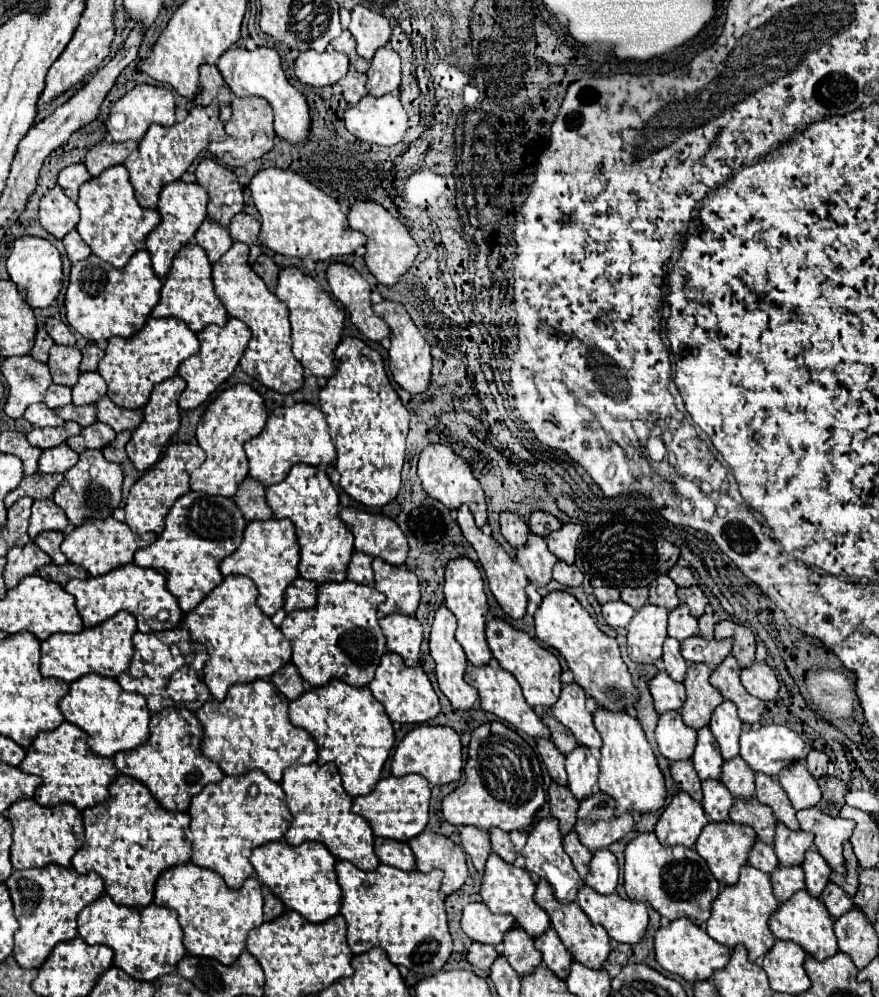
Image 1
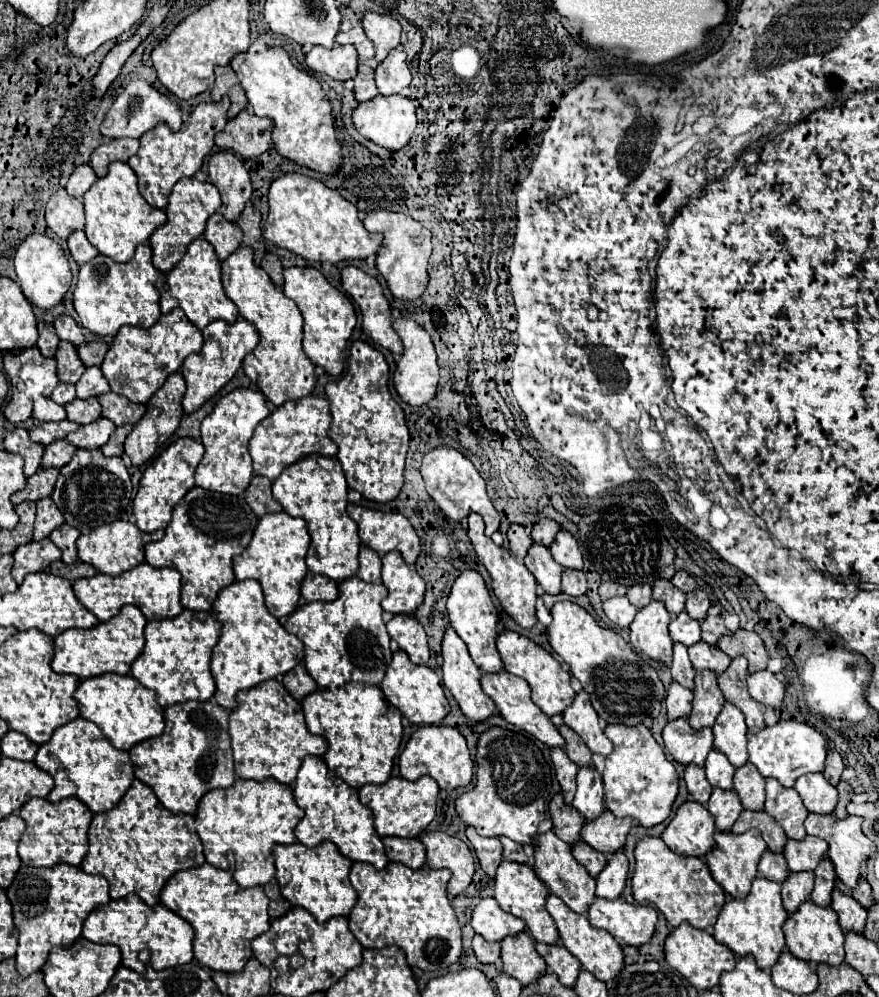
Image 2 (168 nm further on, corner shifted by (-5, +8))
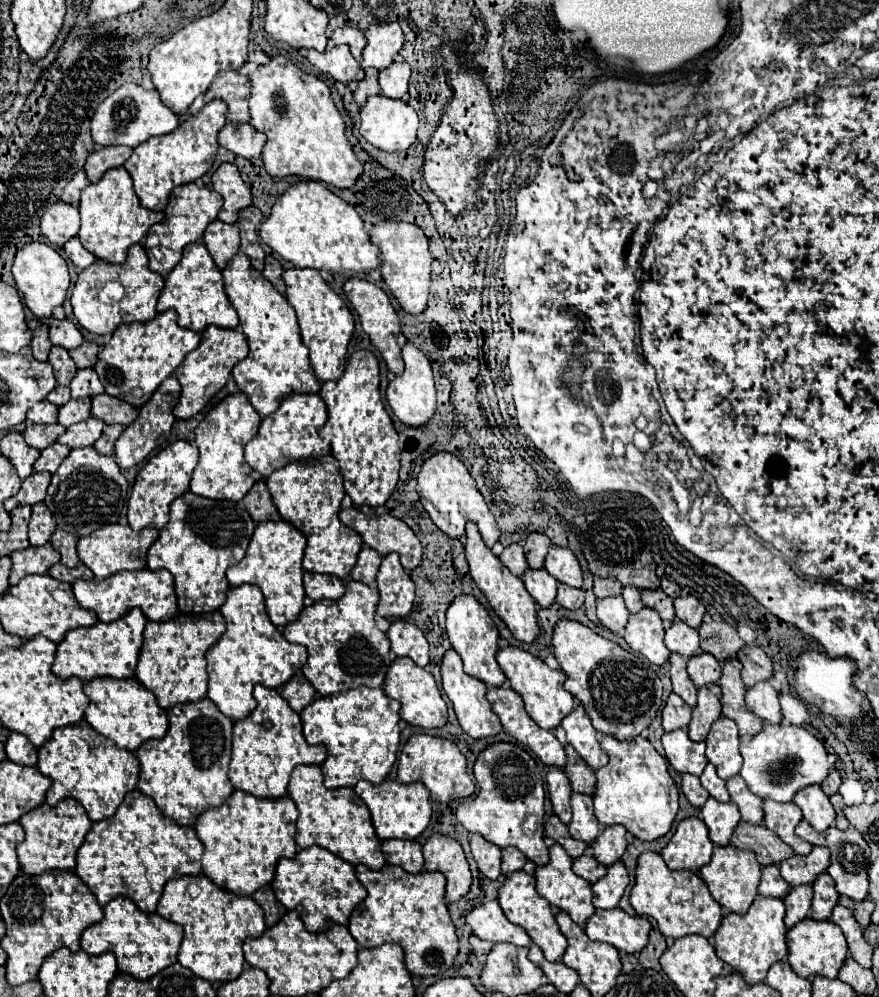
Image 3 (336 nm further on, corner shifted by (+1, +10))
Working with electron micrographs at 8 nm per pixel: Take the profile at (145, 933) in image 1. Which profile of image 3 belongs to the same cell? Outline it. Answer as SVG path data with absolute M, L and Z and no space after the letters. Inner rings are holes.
M118 896L104 906L104 918L82 932L82 950L90 954L102 954L110 950L118 960L120 972L126 972L138 980L146 980L176 962L182 934L184 932L180 924L160 918L156 912L142 912L132 900Z

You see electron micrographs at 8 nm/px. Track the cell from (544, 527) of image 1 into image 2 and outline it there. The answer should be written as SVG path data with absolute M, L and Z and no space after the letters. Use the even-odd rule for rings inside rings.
M540 520L538 524L532 526L532 540L536 544L542 544L542 546L550 546L558 534L560 526L556 522L548 522L548 520Z

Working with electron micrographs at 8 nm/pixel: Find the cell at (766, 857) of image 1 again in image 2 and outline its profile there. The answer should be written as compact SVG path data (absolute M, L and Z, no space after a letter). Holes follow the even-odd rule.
M766 850L766 854L762 856L760 864L758 864L758 872L760 876L772 880L772 882L784 882L788 878L788 866L786 866L786 858L782 854L772 854Z

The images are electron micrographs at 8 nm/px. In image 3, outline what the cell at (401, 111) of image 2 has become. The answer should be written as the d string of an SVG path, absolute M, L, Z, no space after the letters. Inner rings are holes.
M370 96L360 108L360 134L386 152L406 150L416 142L418 114L402 100Z

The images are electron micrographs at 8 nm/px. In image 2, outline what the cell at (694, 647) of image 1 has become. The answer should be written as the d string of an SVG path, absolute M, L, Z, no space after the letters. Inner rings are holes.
M698 642L696 646L690 646L688 652L690 652L692 668L696 672L712 670L716 674L722 674L730 666L730 662L732 662L732 658L728 654L724 654L720 648L704 644L704 642Z

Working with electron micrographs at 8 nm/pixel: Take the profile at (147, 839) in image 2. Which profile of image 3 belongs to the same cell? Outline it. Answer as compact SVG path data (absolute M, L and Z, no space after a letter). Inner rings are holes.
M138 790L124 796L116 814L92 824L78 850L76 874L94 892L100 906L116 896L128 896L140 910L154 912L166 880L202 872L202 844L192 826L180 826L160 814L154 800Z

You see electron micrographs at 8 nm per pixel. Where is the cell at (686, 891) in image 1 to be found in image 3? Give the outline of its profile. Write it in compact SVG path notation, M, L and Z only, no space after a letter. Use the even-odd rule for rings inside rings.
M644 852L638 858L636 882L630 890L630 904L640 916L652 916L658 928L668 938L700 934L710 938L722 920L722 906L710 896L704 880L690 870L670 870L658 852Z

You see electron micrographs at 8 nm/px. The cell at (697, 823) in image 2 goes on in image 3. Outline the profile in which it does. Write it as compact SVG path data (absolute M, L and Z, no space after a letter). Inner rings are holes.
M684 818L670 842L662 850L662 858L670 870L694 870L698 872L704 864L708 864L712 856L712 840L708 836L706 824L696 818Z

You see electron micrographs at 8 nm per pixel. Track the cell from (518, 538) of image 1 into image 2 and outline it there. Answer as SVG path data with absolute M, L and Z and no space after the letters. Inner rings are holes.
M512 524L508 530L508 542L510 542L510 552L516 556L516 560L524 560L524 556L528 554L528 548L532 546L532 538L528 536L528 530Z

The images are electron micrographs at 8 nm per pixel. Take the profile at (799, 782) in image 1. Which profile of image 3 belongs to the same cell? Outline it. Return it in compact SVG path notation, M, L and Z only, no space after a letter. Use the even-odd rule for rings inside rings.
M818 784L798 790L794 794L794 802L800 806L804 820L808 820L816 830L822 832L834 824L836 812L834 812L828 796L822 792L822 788Z

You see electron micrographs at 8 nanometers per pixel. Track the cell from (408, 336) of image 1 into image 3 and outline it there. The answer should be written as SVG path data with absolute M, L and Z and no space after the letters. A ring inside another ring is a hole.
M404 342L402 346L402 360L406 364L404 372L400 376L394 376L394 380L388 384L386 398L394 414L406 424L406 426L422 426L430 420L430 416L436 410L436 388L434 388L434 376L432 376L432 364L428 356L418 350L412 342Z

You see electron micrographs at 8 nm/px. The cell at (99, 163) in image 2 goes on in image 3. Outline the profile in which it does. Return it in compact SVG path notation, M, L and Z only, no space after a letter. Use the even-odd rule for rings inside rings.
M100 146L86 160L84 170L86 170L88 180L98 182L106 170L122 166L130 154L132 154L132 148L128 146Z

